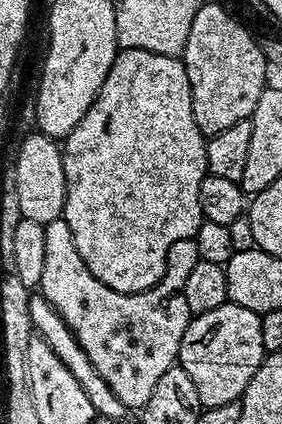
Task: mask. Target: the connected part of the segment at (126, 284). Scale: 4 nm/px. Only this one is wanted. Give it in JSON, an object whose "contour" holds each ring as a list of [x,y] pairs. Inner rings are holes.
{"contour":[[[120,50],[94,104],[86,112],[86,116],[82,116],[78,128],[74,128],[74,132],[70,132],[70,136],[62,142],[64,175],[66,176],[66,200],[62,217],[66,220],[66,224],[70,224],[70,233],[74,236],[74,245],[78,247],[78,256],[86,260],[86,268],[90,268],[90,272],[94,272],[94,276],[98,276],[102,284],[114,288],[114,292],[137,294],[143,290],[149,290],[154,284],[158,284],[158,280],[162,280],[172,245],[183,238],[193,237],[202,221],[198,188],[205,174],[208,173],[207,147],[206,136],[194,120],[190,80],[186,76],[183,61],[179,57],[162,56],[158,52]]]}

